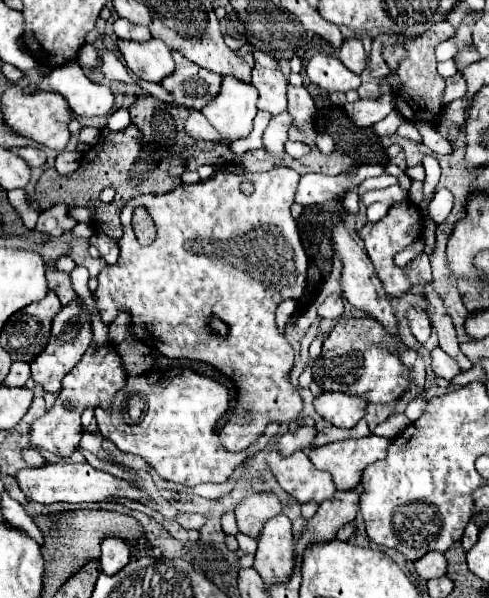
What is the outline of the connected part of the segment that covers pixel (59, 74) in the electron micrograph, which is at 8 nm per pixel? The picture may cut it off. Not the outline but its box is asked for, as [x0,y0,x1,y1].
[45,63,113,117]

